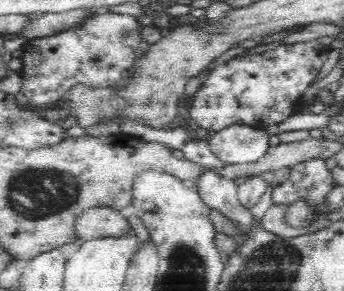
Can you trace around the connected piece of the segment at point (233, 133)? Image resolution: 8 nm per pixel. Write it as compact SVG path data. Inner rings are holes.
M251 125L228 126L210 133L210 148L223 162L252 162L268 150L269 134Z

